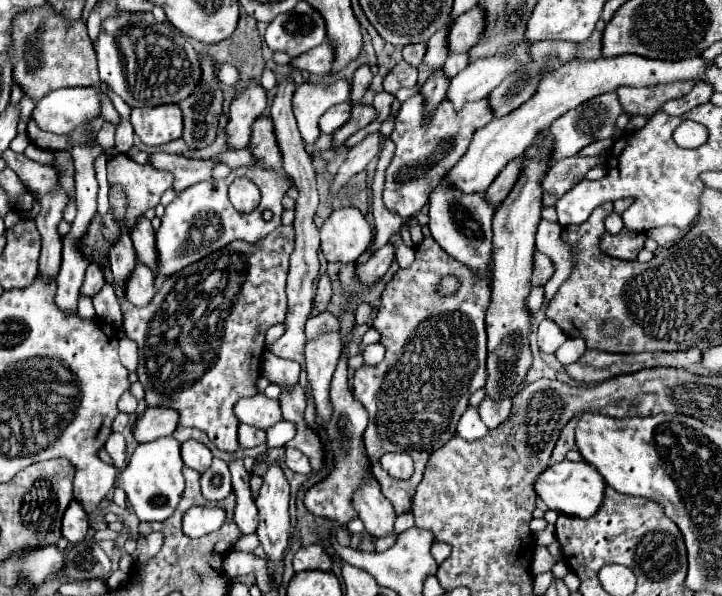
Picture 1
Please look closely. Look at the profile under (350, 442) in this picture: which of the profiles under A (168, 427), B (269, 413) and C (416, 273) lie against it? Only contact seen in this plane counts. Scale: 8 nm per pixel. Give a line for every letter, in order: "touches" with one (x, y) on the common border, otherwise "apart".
A: apart
B: apart
C: touches (366, 426)

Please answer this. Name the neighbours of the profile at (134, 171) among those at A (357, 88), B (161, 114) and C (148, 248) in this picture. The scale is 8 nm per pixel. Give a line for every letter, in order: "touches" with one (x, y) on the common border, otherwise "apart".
A: apart
B: apart
C: touches (135, 220)

